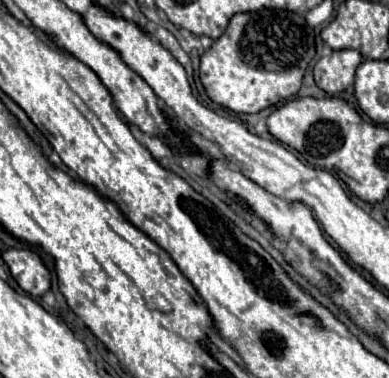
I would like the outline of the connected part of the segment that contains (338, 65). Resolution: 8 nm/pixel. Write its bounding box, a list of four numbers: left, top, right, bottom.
[314,49,362,95]

